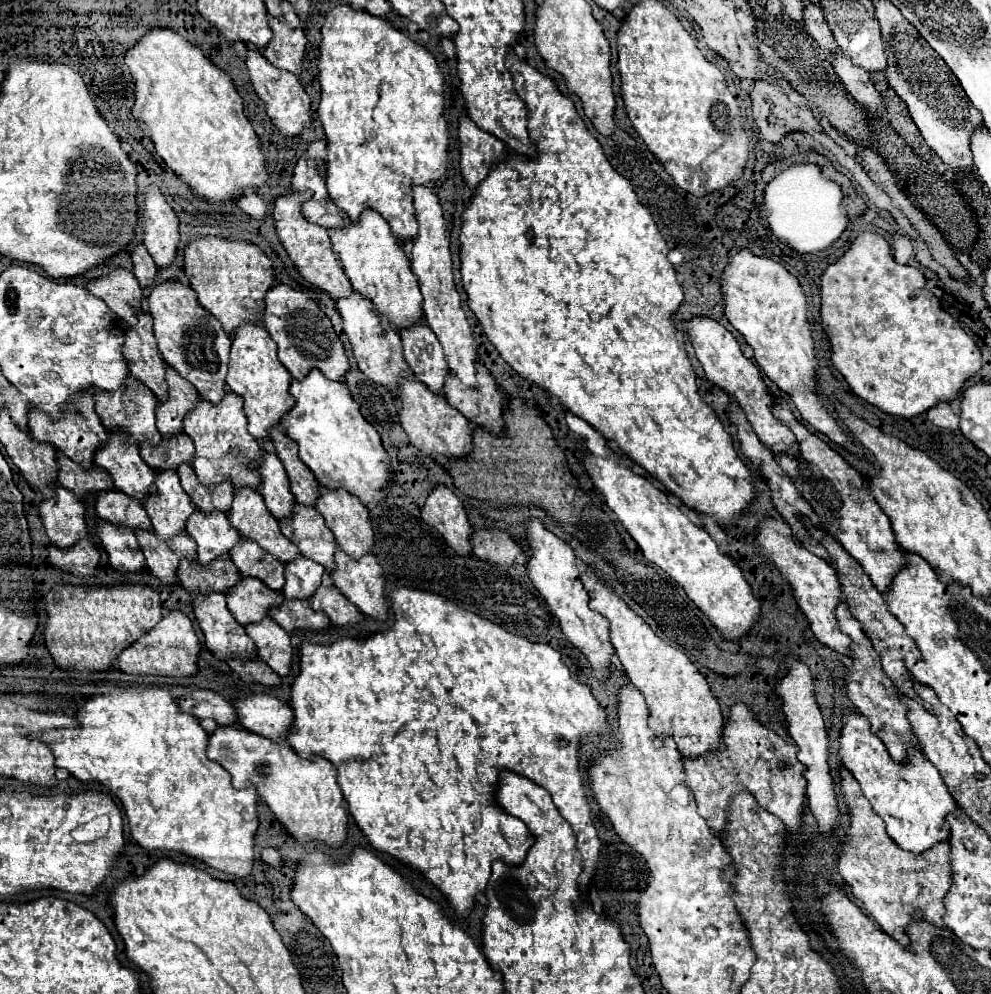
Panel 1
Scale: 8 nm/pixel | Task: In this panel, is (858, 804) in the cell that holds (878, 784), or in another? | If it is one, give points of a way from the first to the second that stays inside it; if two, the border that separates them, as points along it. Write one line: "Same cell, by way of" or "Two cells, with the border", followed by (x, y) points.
Two cells, with the border (844, 767), (857, 779), (863, 791), (863, 796), (867, 797), (873, 810), (885, 821), (887, 834), (897, 843)

